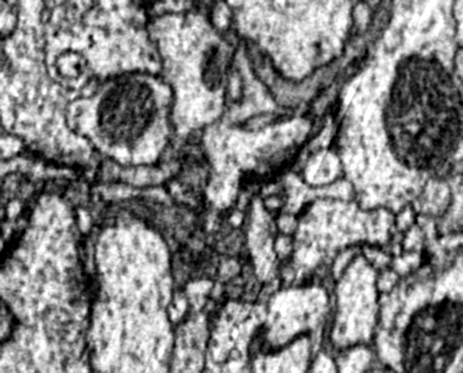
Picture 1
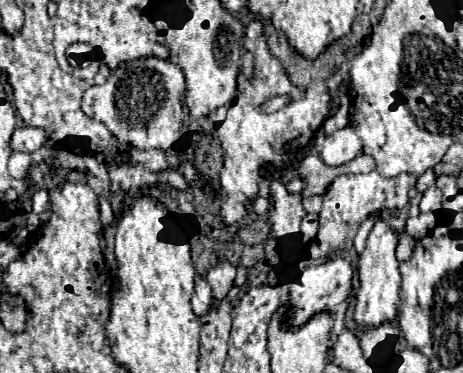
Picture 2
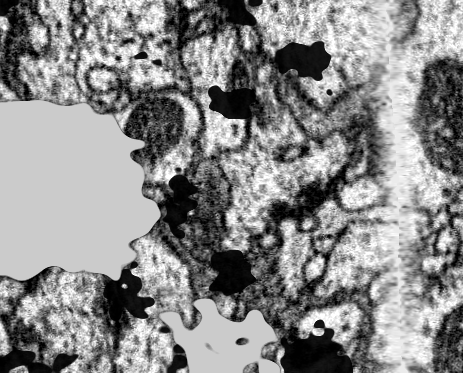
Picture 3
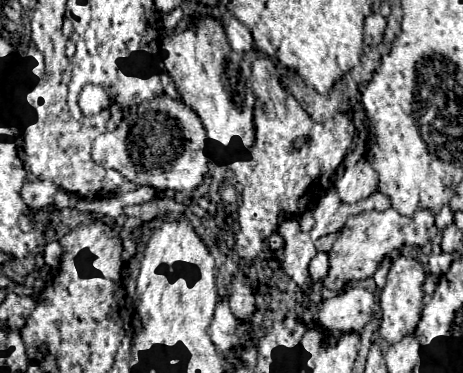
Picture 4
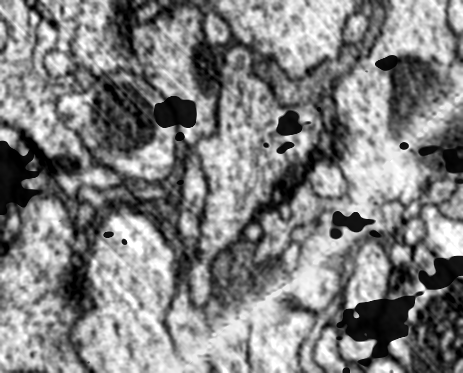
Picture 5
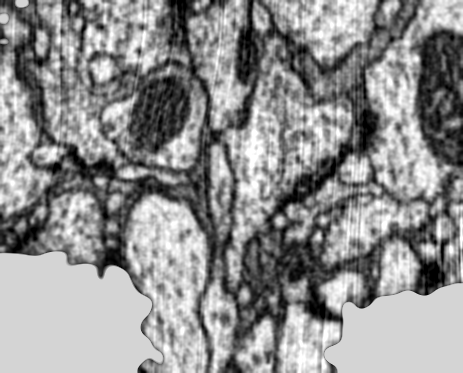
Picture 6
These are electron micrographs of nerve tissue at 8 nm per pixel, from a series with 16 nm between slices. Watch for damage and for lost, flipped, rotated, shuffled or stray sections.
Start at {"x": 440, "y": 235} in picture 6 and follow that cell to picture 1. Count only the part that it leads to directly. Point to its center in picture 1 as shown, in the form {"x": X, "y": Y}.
{"x": 414, "y": 240}

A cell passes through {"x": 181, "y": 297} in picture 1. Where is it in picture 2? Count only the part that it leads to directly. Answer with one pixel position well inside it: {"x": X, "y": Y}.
{"x": 202, "y": 301}

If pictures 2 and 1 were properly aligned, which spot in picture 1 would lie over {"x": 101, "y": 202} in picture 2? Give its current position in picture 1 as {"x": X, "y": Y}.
{"x": 79, "y": 213}

